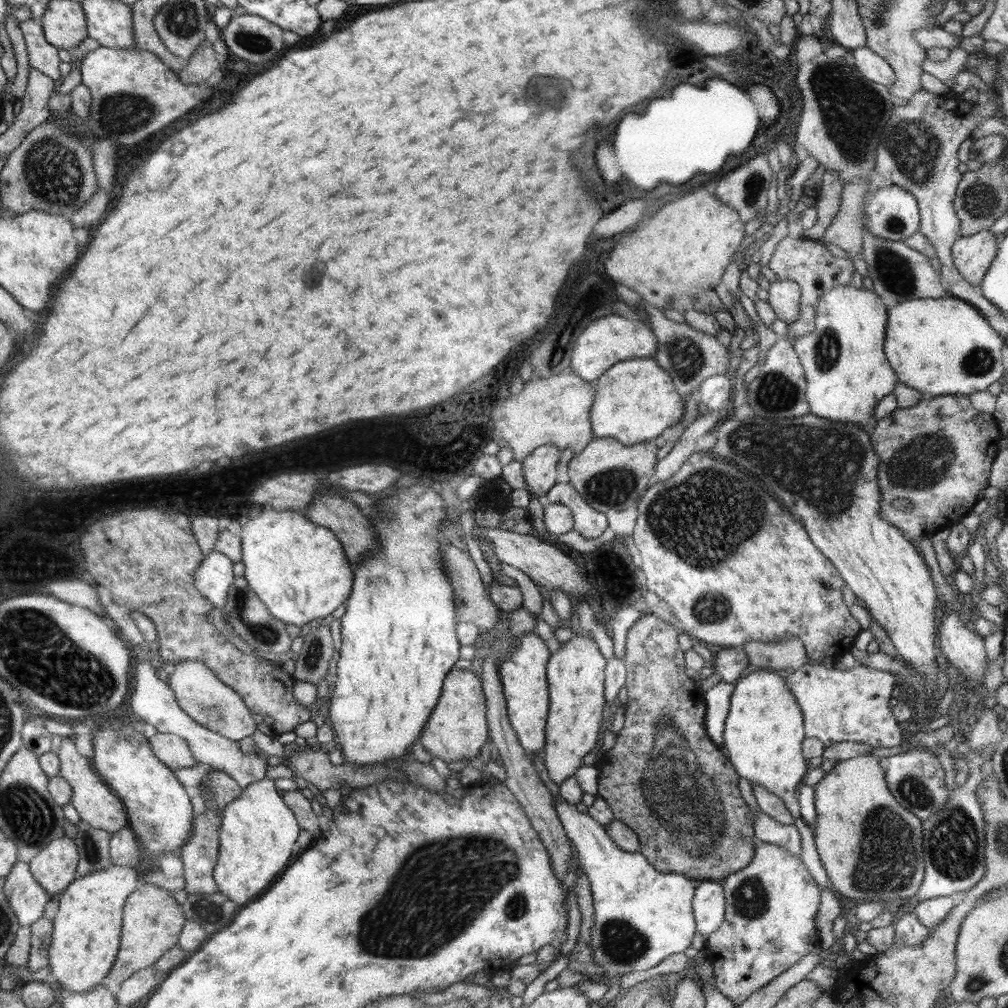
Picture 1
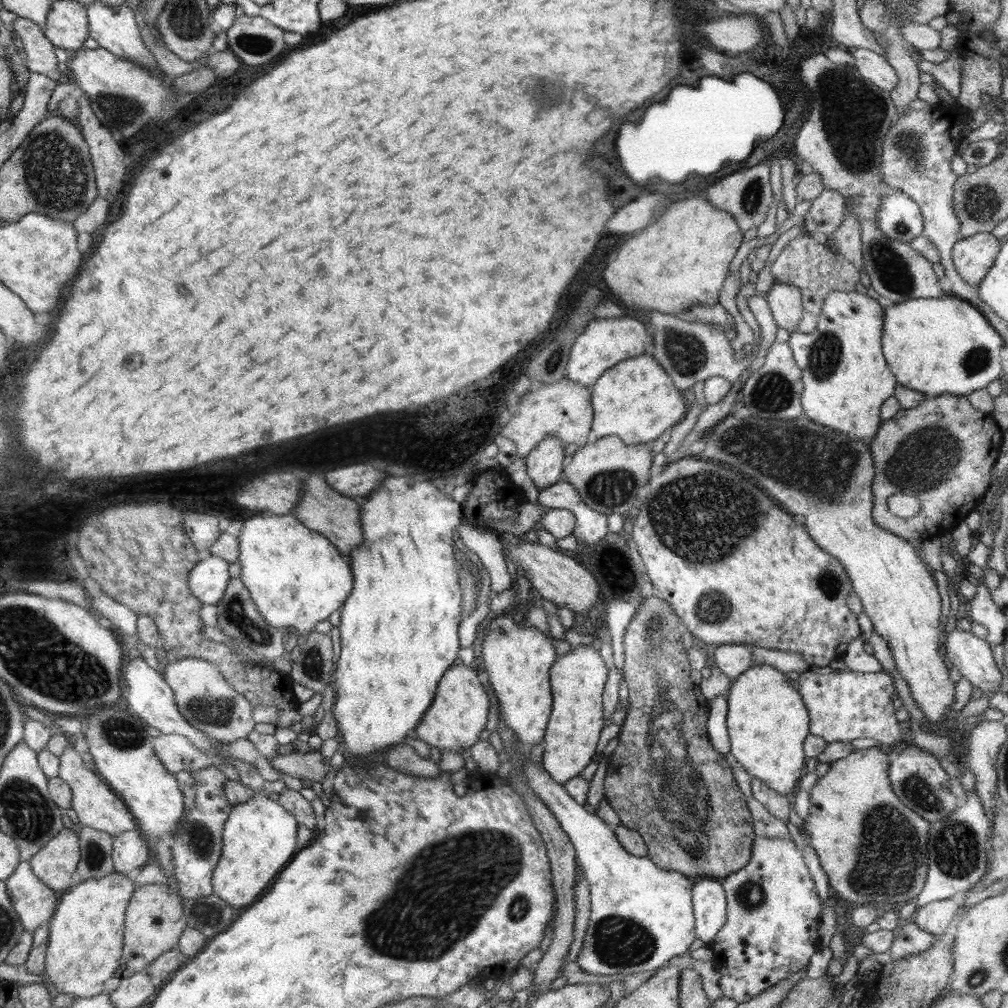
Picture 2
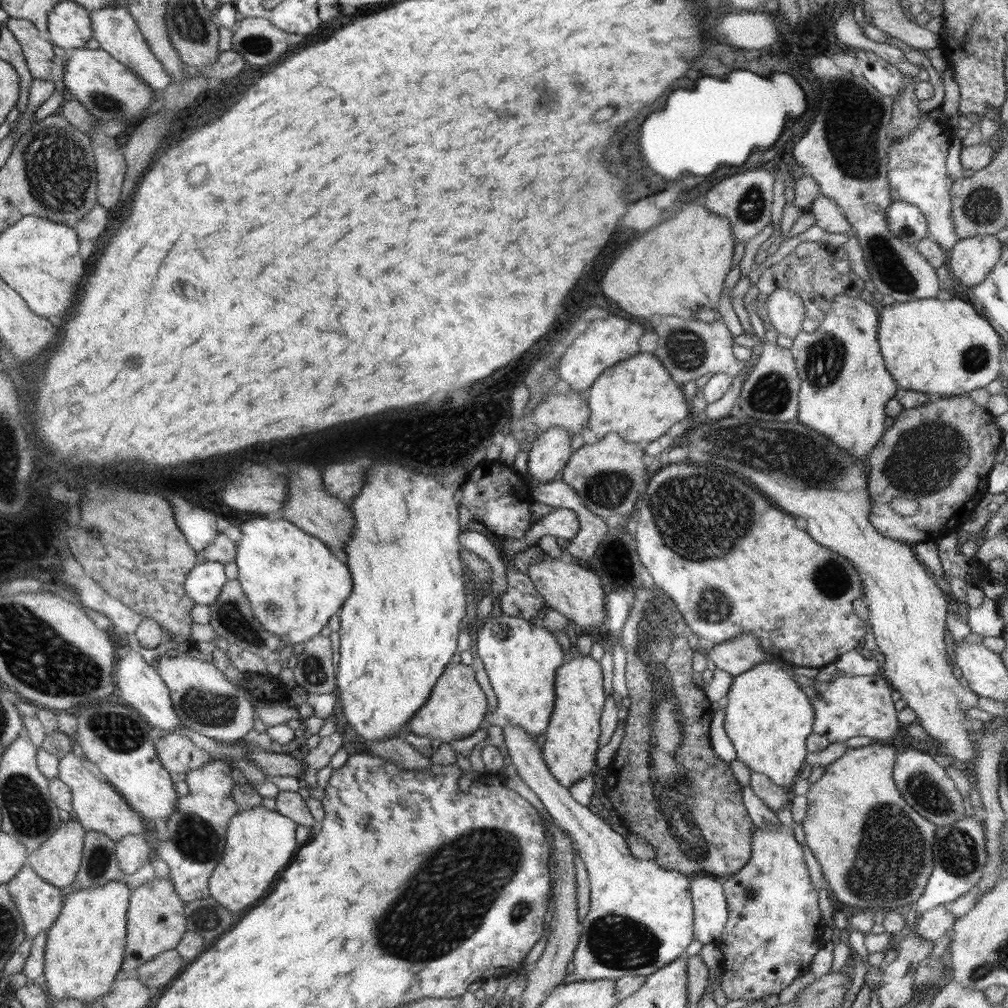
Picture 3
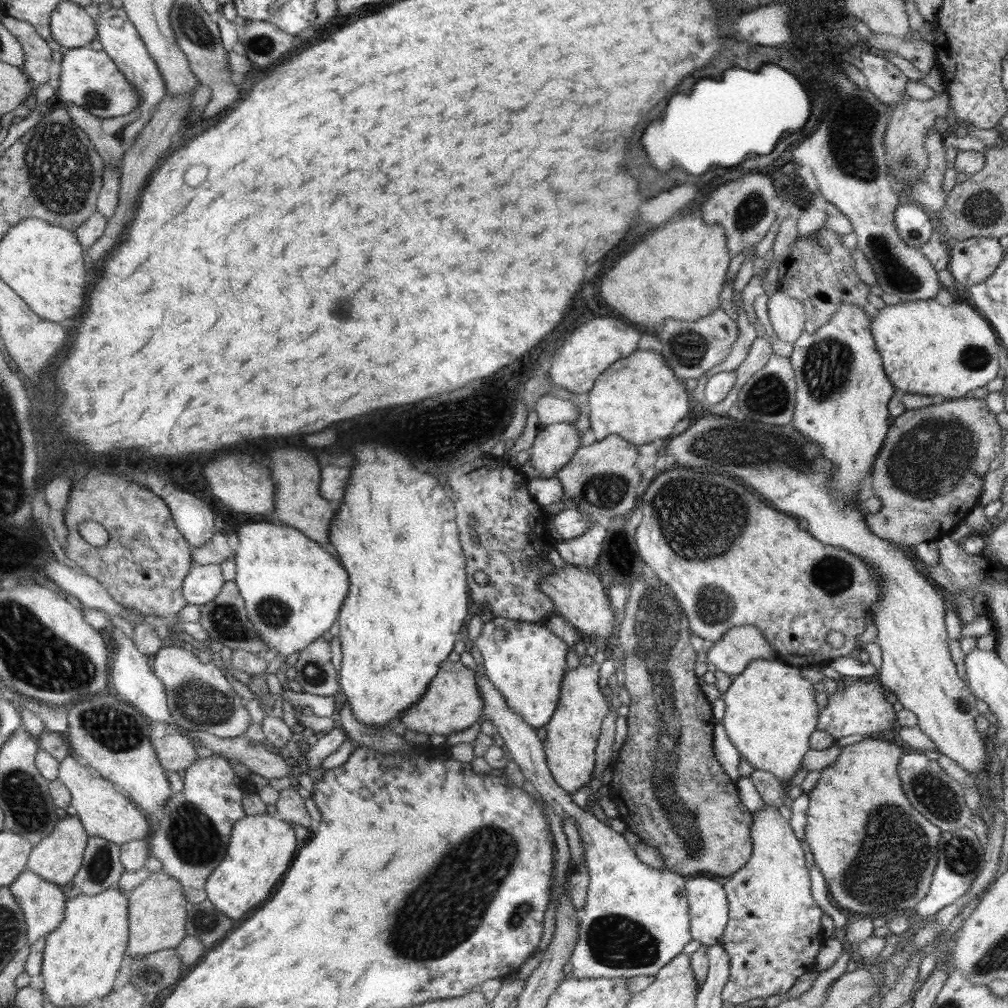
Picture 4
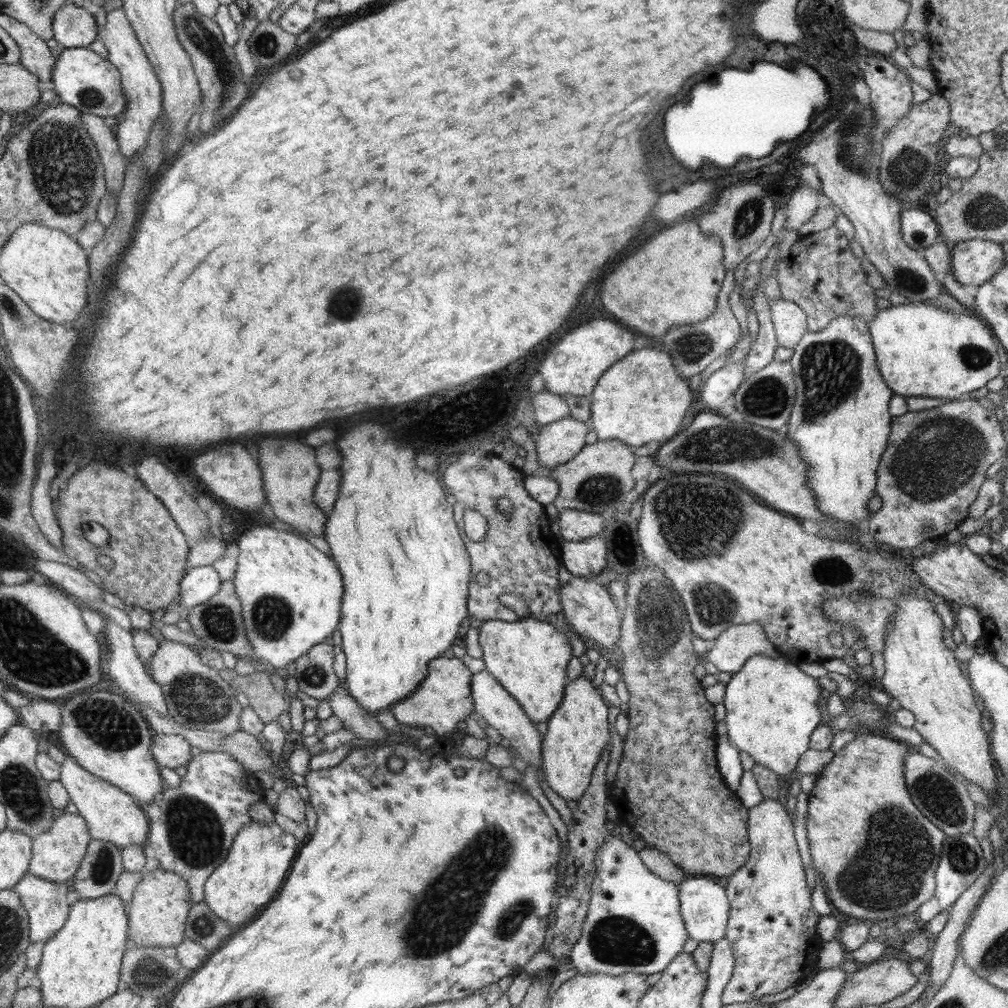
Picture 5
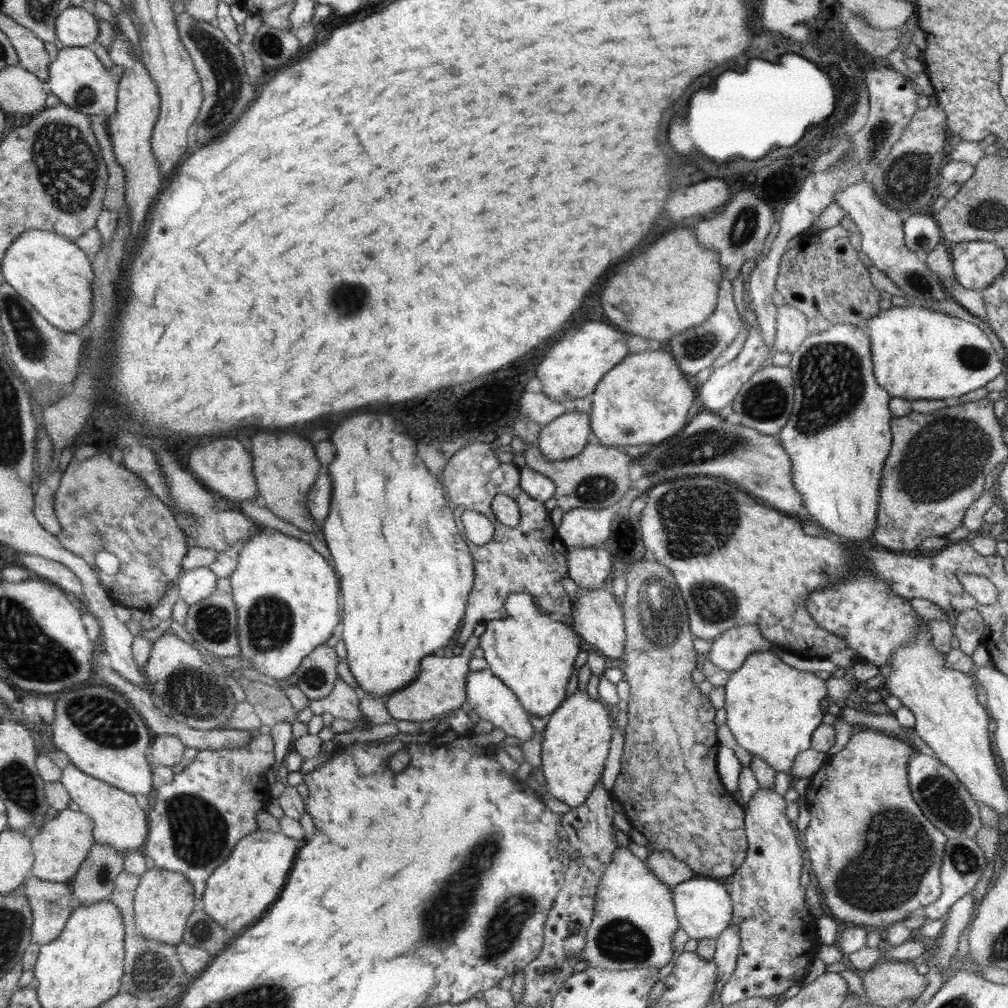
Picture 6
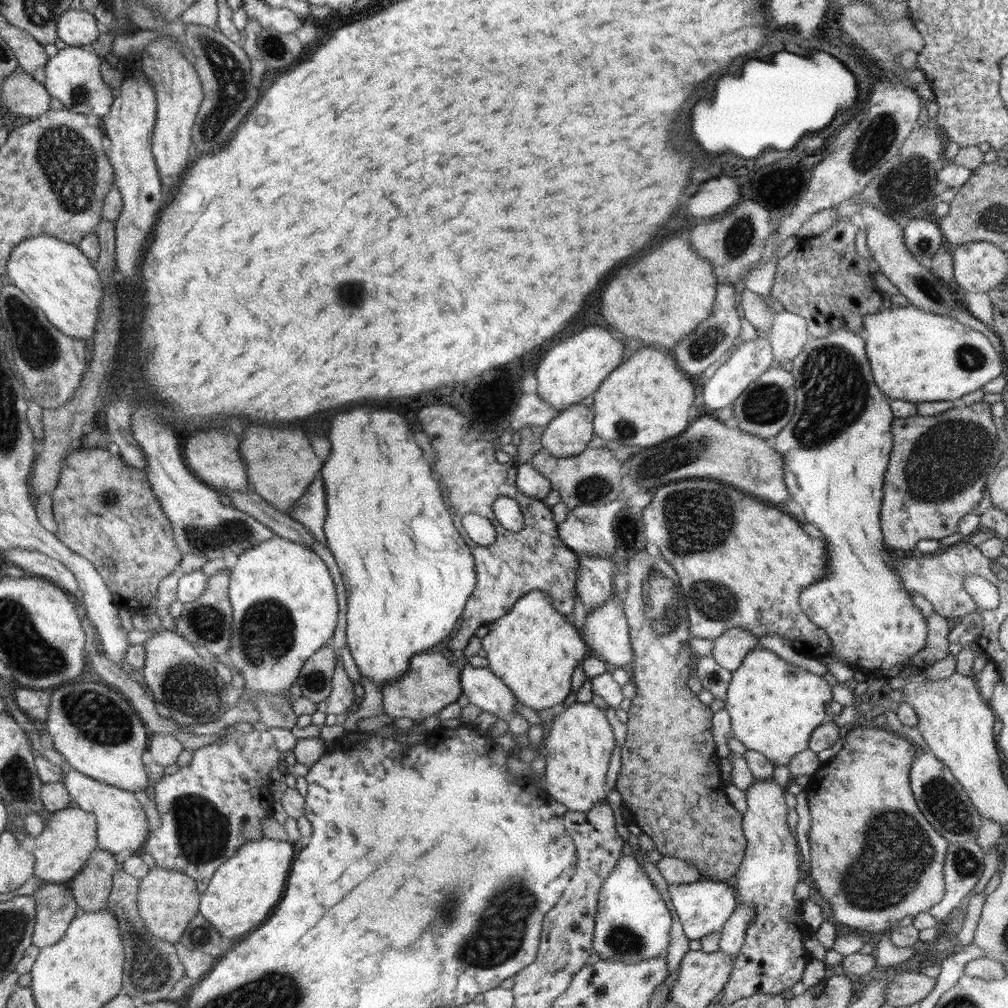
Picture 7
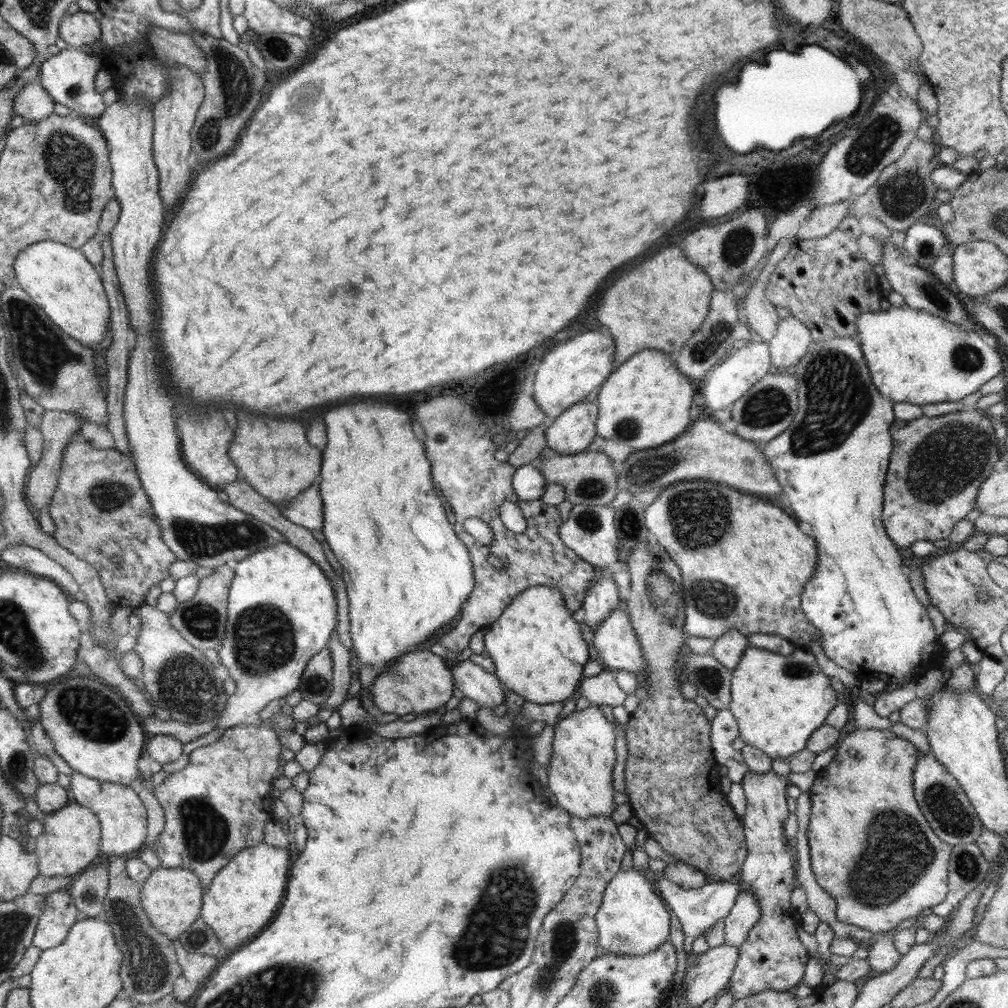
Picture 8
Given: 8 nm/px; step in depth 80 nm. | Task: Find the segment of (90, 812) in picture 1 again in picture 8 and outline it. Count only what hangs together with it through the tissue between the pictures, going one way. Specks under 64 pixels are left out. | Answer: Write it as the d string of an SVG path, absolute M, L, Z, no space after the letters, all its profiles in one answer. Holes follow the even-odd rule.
M77 771L72 774L70 798L72 802L90 808L101 824L100 850L103 856L128 854L142 849L147 837L147 810L138 794L130 787L99 781Z

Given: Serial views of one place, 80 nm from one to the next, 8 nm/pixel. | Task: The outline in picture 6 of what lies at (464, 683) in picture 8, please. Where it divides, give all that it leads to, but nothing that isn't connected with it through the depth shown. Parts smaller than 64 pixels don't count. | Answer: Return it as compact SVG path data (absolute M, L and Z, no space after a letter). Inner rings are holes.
M488 668L469 670L466 677L467 702L481 719L488 720L494 728L502 730L508 740L518 745L525 744L535 735L530 722L530 713L520 704L518 697Z

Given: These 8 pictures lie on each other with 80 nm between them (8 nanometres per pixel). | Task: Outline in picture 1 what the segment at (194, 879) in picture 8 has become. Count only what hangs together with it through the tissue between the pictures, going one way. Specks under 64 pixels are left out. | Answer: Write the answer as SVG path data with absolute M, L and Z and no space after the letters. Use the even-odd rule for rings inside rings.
M141 883L125 900L119 951L108 977L122 984L135 972L153 966L165 952L177 945L185 921L184 913L171 891L155 884Z

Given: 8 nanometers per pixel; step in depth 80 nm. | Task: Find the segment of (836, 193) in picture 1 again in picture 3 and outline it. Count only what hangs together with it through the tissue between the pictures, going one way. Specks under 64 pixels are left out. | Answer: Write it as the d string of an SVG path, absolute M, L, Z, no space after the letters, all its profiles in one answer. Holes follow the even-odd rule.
M821 194L818 198L815 198L808 209L815 216L815 224L825 232L842 234L851 230L851 224L846 220L845 214L827 196Z

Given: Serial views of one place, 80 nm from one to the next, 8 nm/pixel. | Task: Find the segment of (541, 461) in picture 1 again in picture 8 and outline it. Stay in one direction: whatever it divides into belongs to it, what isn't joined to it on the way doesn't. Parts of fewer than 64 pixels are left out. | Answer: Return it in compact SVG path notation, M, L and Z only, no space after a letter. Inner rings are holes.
M586 400L567 408L556 420L548 422L548 449L560 455L573 455L590 446L597 435L595 422L598 407Z

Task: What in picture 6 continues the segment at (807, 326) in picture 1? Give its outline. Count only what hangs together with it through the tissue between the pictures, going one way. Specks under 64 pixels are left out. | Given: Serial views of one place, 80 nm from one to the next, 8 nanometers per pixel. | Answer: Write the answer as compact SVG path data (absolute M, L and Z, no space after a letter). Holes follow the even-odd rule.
M841 224L802 234L786 249L780 260L775 291L784 297L785 304L806 316L811 334L826 332L834 324L852 324L866 331L868 320L881 310L880 292L872 286L867 267L850 244L848 229Z

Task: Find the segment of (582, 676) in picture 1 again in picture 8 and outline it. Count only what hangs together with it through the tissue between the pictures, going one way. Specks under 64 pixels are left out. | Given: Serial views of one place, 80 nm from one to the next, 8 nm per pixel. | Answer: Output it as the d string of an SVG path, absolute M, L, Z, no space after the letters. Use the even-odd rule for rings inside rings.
M596 706L574 711L561 719L554 731L548 770L548 788L556 797L559 809L582 818L611 816L616 806L612 785L615 767L616 734L613 724Z

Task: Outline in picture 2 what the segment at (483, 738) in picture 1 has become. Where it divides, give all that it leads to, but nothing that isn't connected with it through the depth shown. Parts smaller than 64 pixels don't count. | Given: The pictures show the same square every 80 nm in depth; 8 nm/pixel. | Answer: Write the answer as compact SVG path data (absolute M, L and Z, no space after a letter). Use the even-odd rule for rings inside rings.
M450 665L438 683L437 691L429 709L422 715L412 734L440 752L452 751L459 755L468 752L486 728L490 703L488 695L478 679L478 674L468 665Z

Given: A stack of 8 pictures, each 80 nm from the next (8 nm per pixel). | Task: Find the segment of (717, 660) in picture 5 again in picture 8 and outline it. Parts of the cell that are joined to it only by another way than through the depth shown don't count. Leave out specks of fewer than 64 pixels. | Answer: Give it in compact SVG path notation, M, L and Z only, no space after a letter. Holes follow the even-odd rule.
M730 629L714 639L711 655L726 668L734 670L748 647L747 635L742 634L739 630Z

